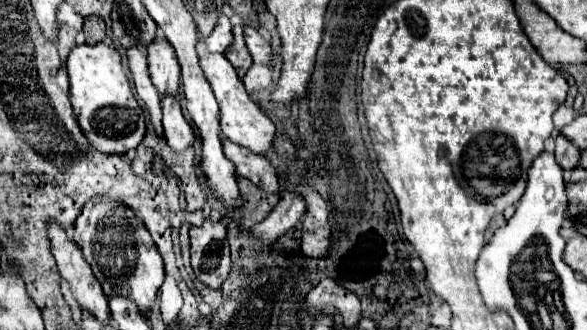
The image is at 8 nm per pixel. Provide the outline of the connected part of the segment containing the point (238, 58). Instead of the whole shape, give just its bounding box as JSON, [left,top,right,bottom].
[224,21,252,77]

